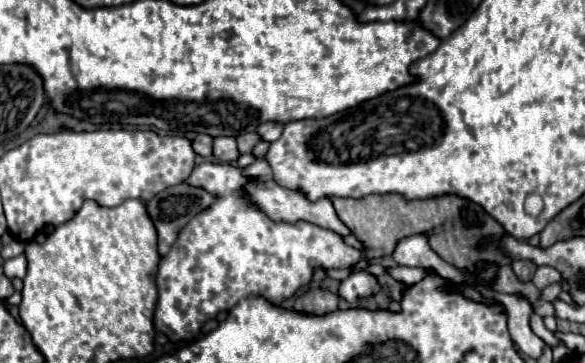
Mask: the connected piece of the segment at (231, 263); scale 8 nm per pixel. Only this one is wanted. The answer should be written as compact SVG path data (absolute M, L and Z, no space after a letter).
M202 162L188 176L186 184L204 188L216 196L212 208L198 214L190 224L180 230L176 244L172 244L168 256L160 260L158 268L158 304L154 312L154 326L158 332L166 334L172 342L178 340L196 340L202 324L214 318L218 312L232 310L246 296L264 296L272 304L280 304L284 298L294 296L294 292L312 280L314 268L346 268L360 262L360 250L348 246L342 236L332 230L320 228L308 222L272 222L264 212L256 212L252 204L244 204L236 192L250 184L254 178L246 176L240 166L222 164L222 162Z

